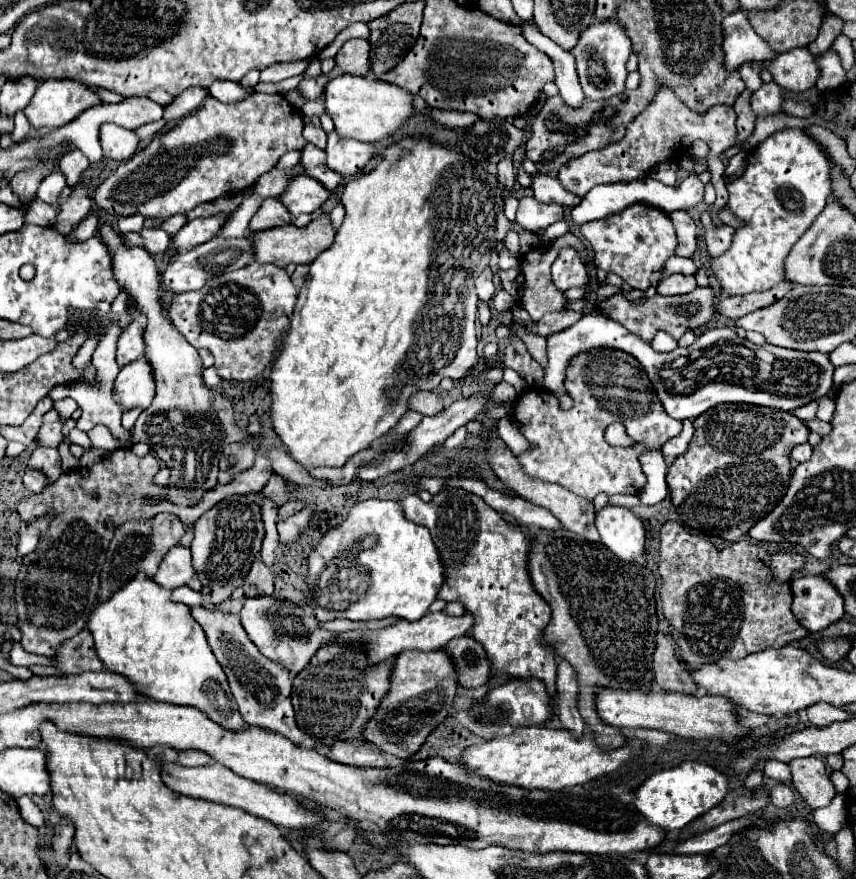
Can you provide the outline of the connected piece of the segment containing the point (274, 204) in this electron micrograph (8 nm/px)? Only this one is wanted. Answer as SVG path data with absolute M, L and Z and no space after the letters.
M269 198L269 200L263 202L259 212L251 218L249 230L251 232L261 232L261 230L277 228L277 226L287 226L291 222L293 222L293 216L287 212L287 208L279 200Z

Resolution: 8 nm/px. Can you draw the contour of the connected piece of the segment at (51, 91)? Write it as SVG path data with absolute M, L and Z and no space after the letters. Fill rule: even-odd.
M47 78L47 82L41 82L37 86L37 92L31 98L29 106L25 108L25 114L35 130L45 132L45 130L65 126L67 122L75 120L77 114L81 114L83 110L97 106L97 104L101 104L101 98L95 94L95 90L91 86L87 86L83 82L75 82L73 78L69 78L67 82L63 82L63 78Z

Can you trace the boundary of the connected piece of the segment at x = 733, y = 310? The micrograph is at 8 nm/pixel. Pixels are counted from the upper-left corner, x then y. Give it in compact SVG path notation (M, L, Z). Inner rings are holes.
M781 282L779 286L765 290L765 292L753 292L747 296L731 296L731 298L719 298L717 302L717 312L721 316L725 316L727 320L735 322L739 318L743 318L749 312L761 310L763 306L769 306L777 300L781 300L789 290L793 288L791 282Z

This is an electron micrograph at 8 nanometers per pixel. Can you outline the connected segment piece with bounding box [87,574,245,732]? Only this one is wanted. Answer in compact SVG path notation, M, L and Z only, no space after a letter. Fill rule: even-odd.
M137 574L107 602L95 606L87 628L95 638L95 652L103 666L133 682L137 694L155 702L193 706L231 732L245 728L225 672L207 646L201 626L193 620L189 606L171 602L171 590Z

